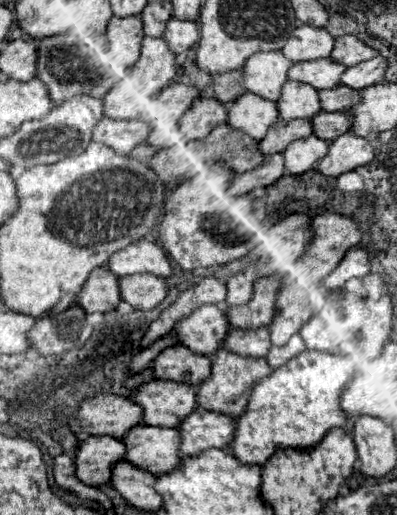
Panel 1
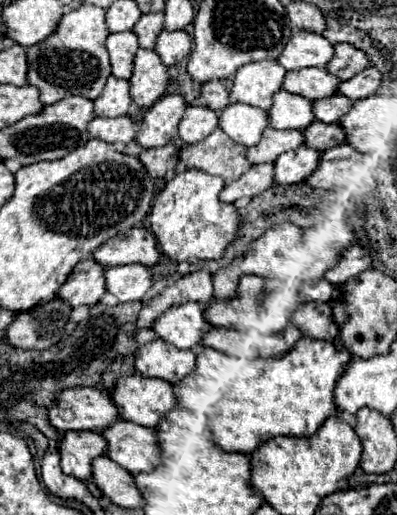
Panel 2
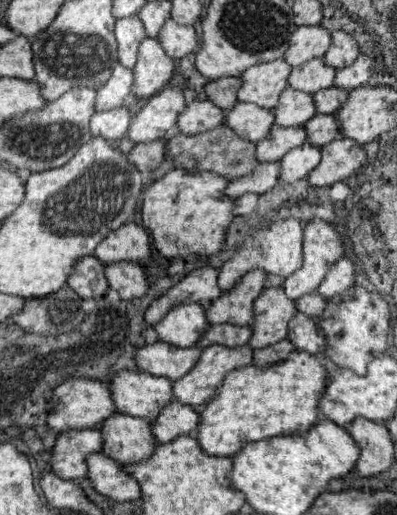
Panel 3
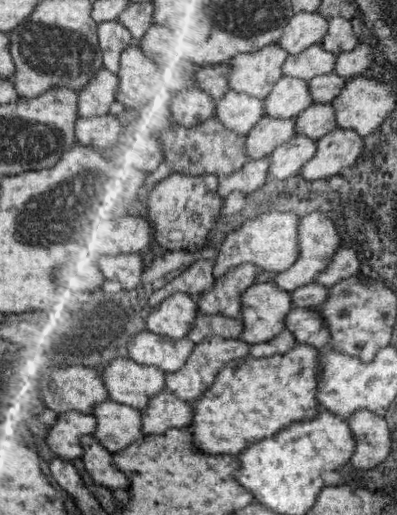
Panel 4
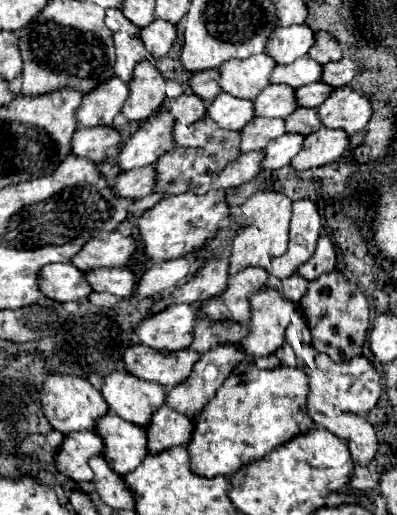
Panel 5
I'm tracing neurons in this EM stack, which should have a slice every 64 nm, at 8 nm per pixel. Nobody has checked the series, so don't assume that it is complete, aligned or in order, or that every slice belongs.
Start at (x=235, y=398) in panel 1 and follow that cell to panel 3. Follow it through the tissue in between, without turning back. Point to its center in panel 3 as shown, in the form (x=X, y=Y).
(x=196, y=388)

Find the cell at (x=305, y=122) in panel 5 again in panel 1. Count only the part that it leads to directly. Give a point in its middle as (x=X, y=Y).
(x=328, y=126)

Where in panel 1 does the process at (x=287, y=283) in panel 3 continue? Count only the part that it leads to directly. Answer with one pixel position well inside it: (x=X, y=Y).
(x=332, y=236)

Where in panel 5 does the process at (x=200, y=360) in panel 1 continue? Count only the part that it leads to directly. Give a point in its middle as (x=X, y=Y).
(x=169, y=370)

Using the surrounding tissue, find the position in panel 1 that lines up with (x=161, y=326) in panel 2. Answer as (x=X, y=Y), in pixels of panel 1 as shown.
(x=173, y=330)

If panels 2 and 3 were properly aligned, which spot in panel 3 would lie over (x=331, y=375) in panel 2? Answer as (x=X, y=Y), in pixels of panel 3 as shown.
(x=326, y=386)

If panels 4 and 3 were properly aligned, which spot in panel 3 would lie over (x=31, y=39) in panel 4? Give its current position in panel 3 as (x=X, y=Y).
(x=47, y=42)

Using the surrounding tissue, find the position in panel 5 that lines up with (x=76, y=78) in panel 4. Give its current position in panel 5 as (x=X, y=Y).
(x=89, y=85)

